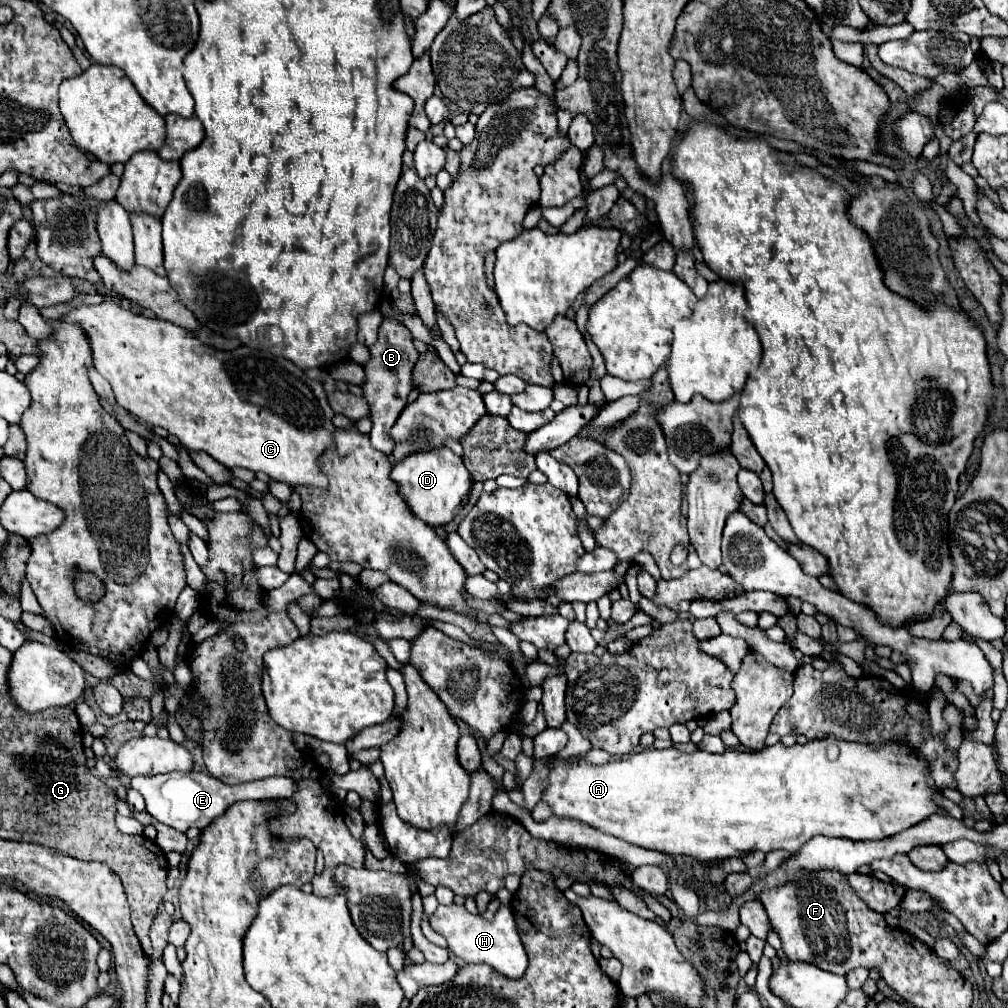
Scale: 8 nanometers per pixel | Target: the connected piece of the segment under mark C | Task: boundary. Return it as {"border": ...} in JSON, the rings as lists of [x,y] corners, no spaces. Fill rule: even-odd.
{"border":[[[101,302],[97,306],[81,306],[73,312],[69,312],[67,316],[63,316],[61,320],[65,322],[79,322],[87,336],[89,336],[89,342],[93,346],[93,362],[95,362],[95,368],[97,372],[107,378],[113,386],[113,392],[115,392],[115,398],[117,398],[117,404],[123,406],[127,412],[135,414],[137,418],[143,418],[147,424],[151,426],[161,426],[165,430],[169,430],[169,434],[177,436],[177,440],[187,448],[187,450],[203,450],[207,452],[209,456],[213,456],[219,464],[223,464],[225,468],[247,468],[251,472],[265,472],[269,474],[273,480],[277,482],[283,482],[287,486],[317,486],[317,488],[323,488],[327,490],[327,476],[321,472],[319,468],[319,456],[333,448],[333,434],[335,434],[335,426],[333,426],[333,408],[329,406],[329,400],[327,400],[327,394],[321,386],[321,382],[317,380],[311,380],[305,376],[303,370],[299,370],[293,362],[289,362],[287,358],[281,358],[281,356],[275,356],[275,354],[269,354],[265,350],[253,350],[253,348],[247,348],[247,346],[241,346],[233,352],[223,352],[223,350],[217,350],[217,348],[211,348],[211,346],[205,346],[201,344],[195,336],[191,336],[189,332],[185,332],[183,328],[175,326],[175,324],[169,324],[167,320],[161,320],[161,318],[145,318],[141,314],[133,314],[125,308],[119,308],[117,304],[113,302]]]}

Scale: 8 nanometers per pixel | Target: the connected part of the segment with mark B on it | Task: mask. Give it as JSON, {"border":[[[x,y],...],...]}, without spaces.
{"border":[[[383,318],[383,324],[379,328],[379,340],[369,348],[369,352],[371,352],[371,360],[365,364],[367,380],[363,384],[365,398],[371,406],[371,420],[373,420],[373,430],[369,438],[375,450],[383,452],[385,456],[391,456],[395,448],[395,440],[391,438],[391,428],[407,404],[407,394],[411,392],[411,370],[419,354],[413,348],[411,332],[393,318]]]}

